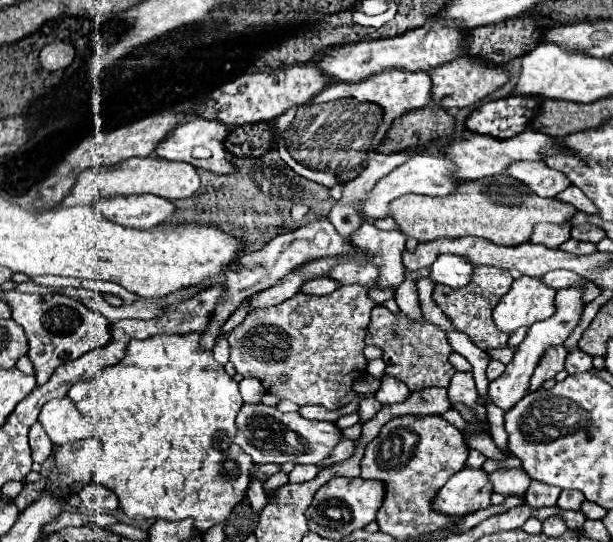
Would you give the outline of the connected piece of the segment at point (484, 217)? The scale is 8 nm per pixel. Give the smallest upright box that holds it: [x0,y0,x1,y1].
[389,176,575,246]

